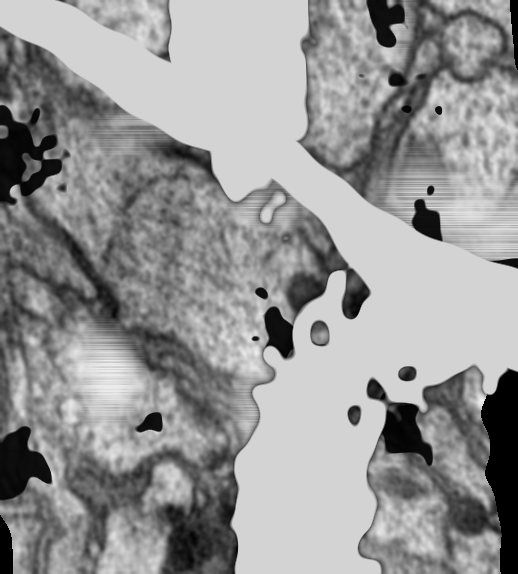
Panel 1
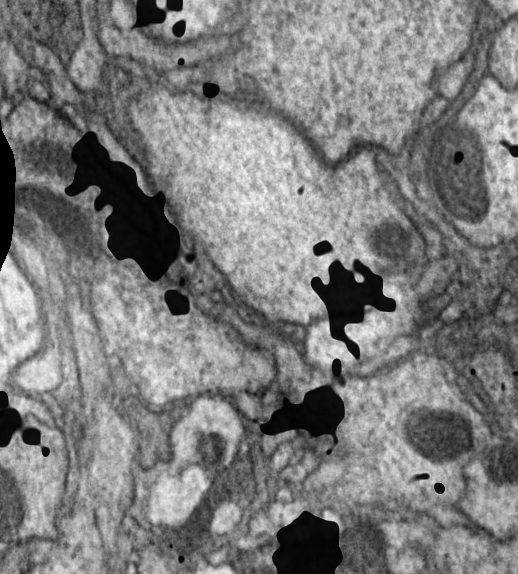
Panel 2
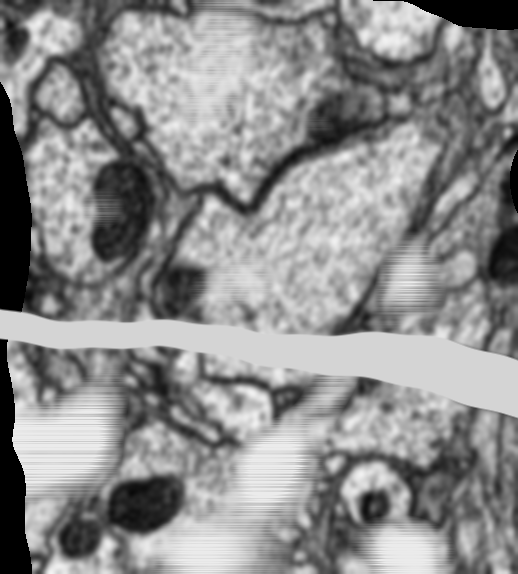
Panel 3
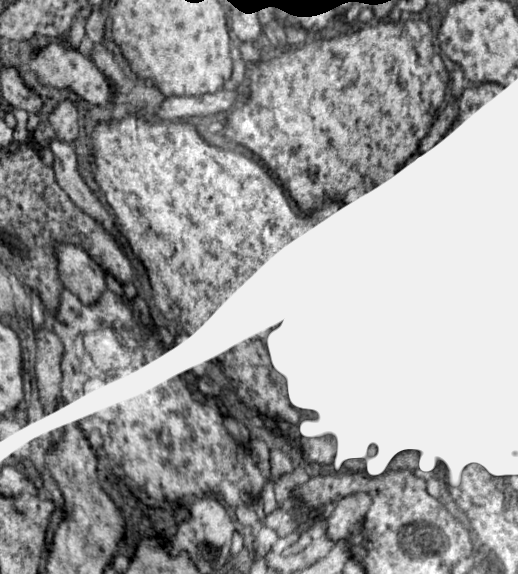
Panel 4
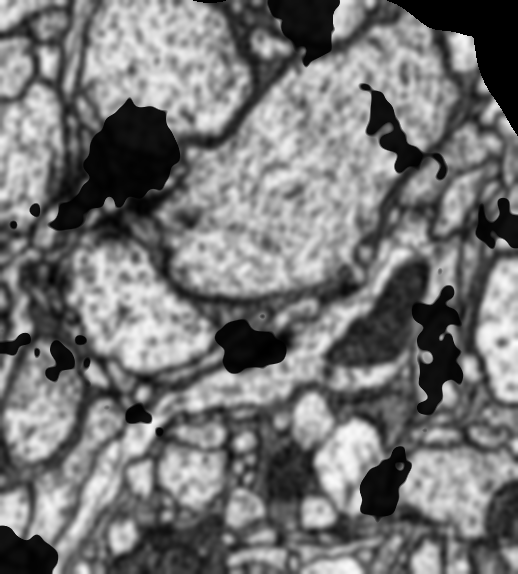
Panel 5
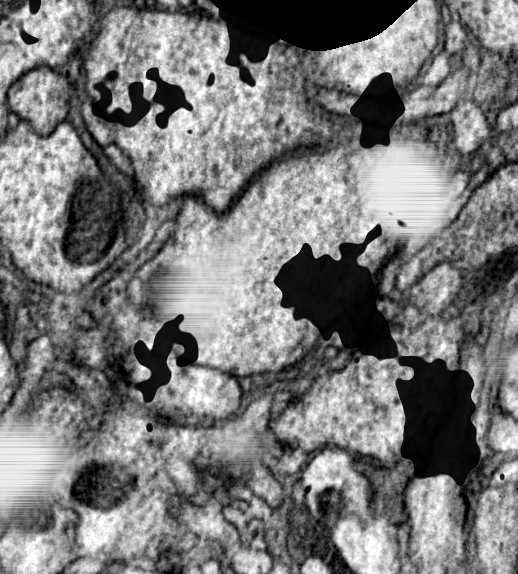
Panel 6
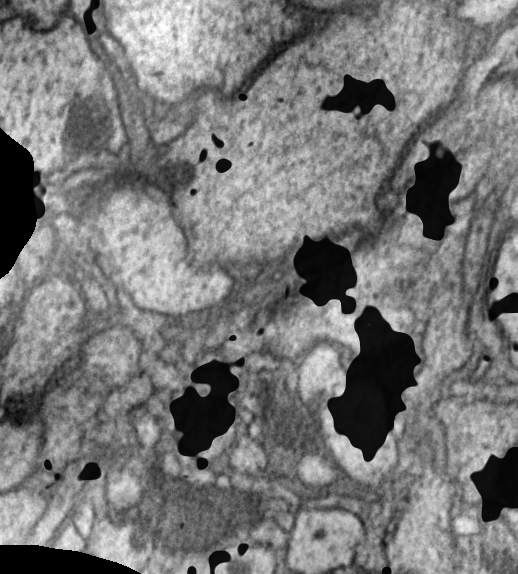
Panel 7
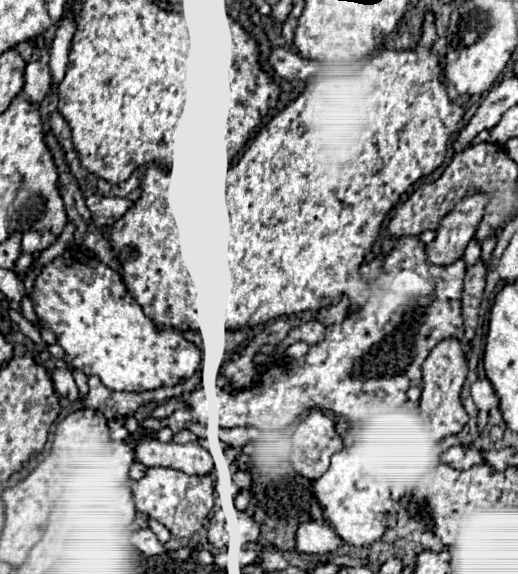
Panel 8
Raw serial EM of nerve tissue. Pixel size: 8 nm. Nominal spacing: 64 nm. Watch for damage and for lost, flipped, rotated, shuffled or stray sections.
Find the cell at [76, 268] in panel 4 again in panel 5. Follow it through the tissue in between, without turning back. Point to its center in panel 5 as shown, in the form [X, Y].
[460, 196]

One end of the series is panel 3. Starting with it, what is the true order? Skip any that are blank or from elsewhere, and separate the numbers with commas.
3, 2, 6, 4, 1, 7, 8, 5

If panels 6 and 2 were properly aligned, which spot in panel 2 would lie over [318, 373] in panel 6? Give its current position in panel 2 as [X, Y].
[230, 319]

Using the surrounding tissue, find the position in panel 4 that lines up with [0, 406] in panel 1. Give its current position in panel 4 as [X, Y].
[28, 377]

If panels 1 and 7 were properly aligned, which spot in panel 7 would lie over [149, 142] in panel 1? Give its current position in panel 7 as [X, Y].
[332, 29]

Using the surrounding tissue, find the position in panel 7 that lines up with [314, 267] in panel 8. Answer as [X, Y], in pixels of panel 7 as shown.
[331, 196]

